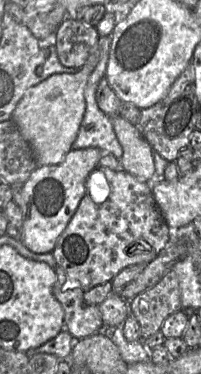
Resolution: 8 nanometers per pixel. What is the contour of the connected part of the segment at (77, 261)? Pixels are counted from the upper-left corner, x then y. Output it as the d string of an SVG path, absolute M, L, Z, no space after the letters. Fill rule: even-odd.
M99 166L88 176L85 187L85 195L51 253L67 276L84 291L88 291L111 282L120 271L129 266L154 260L172 238L172 229L157 206L151 182L141 181L126 171Z

